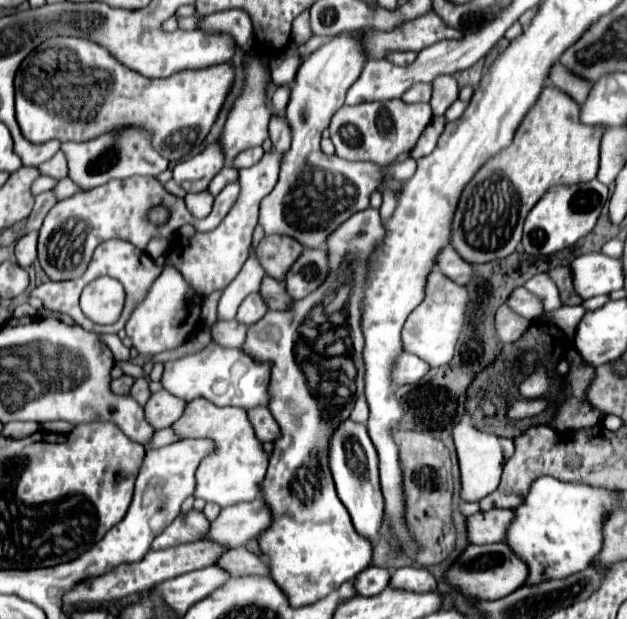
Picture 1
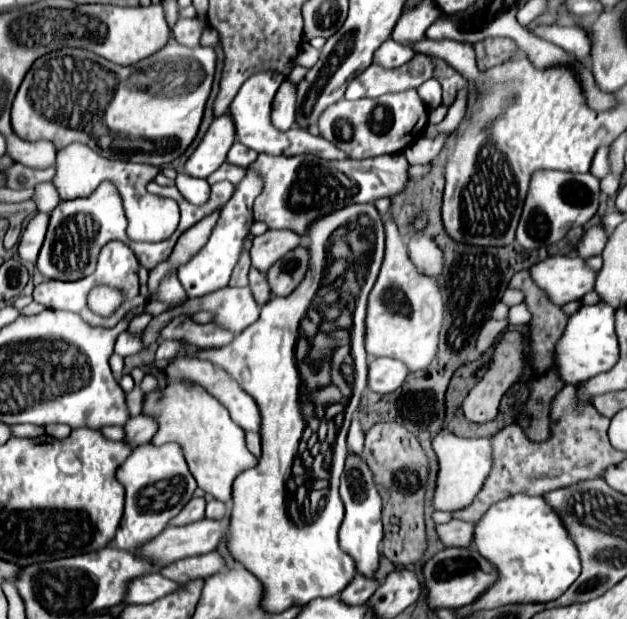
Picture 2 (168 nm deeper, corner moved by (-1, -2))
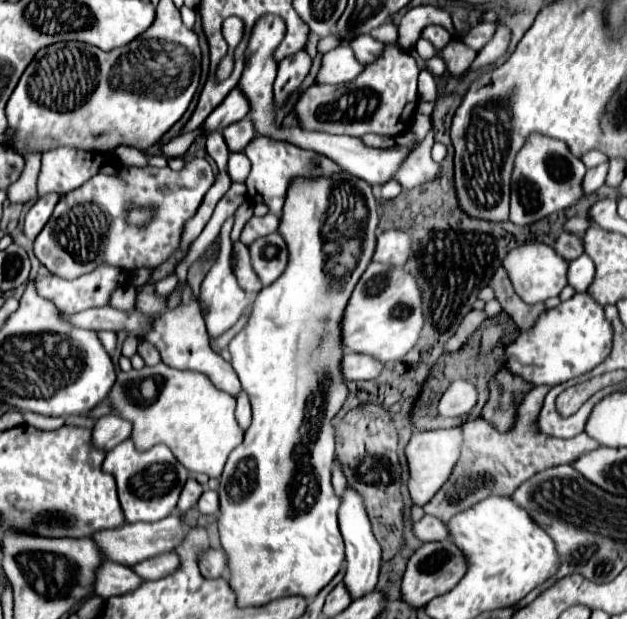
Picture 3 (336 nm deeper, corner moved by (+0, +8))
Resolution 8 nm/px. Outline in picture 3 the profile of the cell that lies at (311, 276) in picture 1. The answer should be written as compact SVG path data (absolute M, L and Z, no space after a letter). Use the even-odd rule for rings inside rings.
M278 232L258 238L250 246L250 256L252 266L264 286L274 284L288 266L288 248Z

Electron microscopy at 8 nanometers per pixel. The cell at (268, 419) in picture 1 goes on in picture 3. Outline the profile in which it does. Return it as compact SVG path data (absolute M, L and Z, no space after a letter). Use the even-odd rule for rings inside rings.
M144 284L138 290L136 308L140 312L148 314L148 316L156 314L158 320L154 322L154 328L146 334L146 340L158 348L158 352L162 356L162 362L166 366L176 368L176 370L198 370L198 372L206 374L210 378L210 382L218 390L228 392L234 398L240 396L240 392L242 392L240 380L238 380L234 368L230 366L230 362L226 362L222 356L212 352L212 348L208 344L208 332L206 332L206 324L204 324L200 306L198 306L196 298L192 296L188 286L184 286L184 290L182 290L182 304L178 308L174 308L174 310L166 310L166 300L162 300L162 298L158 298L154 294L154 286L152 284Z

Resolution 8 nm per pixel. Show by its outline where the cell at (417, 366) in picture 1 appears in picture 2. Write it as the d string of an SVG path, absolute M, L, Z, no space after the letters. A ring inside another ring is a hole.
M375 358L369 362L367 388L377 394L395 392L403 384L407 374L409 374L409 370L403 368L403 364L399 364L399 360Z

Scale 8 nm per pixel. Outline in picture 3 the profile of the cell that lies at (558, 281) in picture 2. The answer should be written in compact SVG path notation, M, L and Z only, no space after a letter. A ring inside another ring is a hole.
M540 242L524 244L512 250L504 258L504 268L508 270L508 276L512 280L516 294L528 304L546 302L548 298L558 296L568 286L568 262L552 246L546 246Z

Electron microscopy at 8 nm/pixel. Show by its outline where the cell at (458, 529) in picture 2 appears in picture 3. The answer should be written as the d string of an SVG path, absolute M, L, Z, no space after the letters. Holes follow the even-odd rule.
M424 516L422 520L414 522L414 534L422 542L438 542L438 540L450 538L448 524L442 522L440 518L434 518L434 516Z

